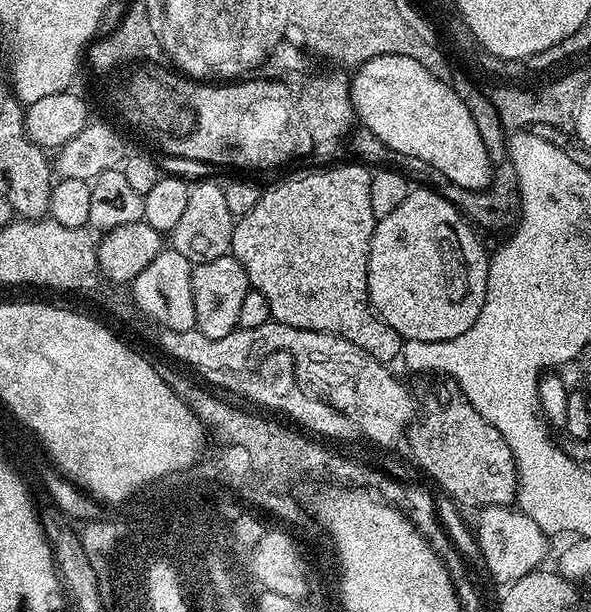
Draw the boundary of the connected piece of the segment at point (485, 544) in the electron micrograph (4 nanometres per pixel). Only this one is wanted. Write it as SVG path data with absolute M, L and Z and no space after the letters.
M510 506L482 508L478 515L475 536L480 558L501 585L508 585L544 564L542 561L547 553L549 537L533 519Z

